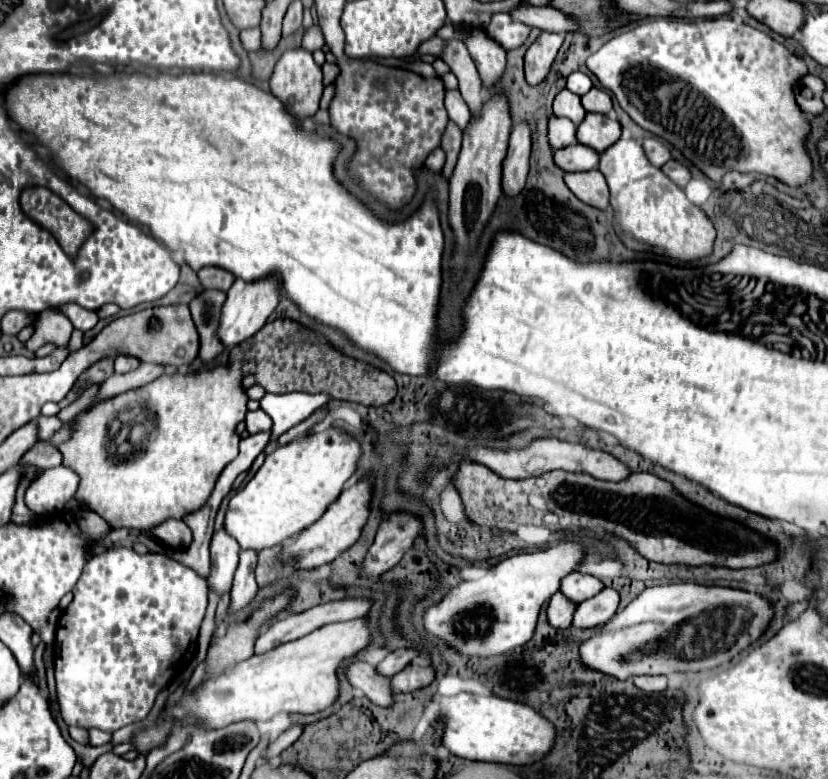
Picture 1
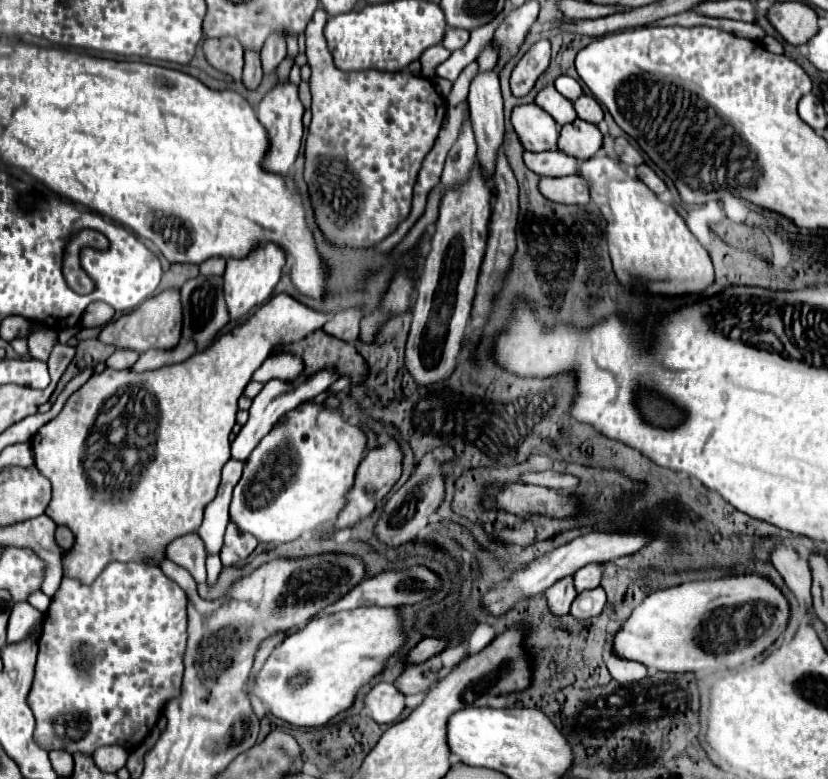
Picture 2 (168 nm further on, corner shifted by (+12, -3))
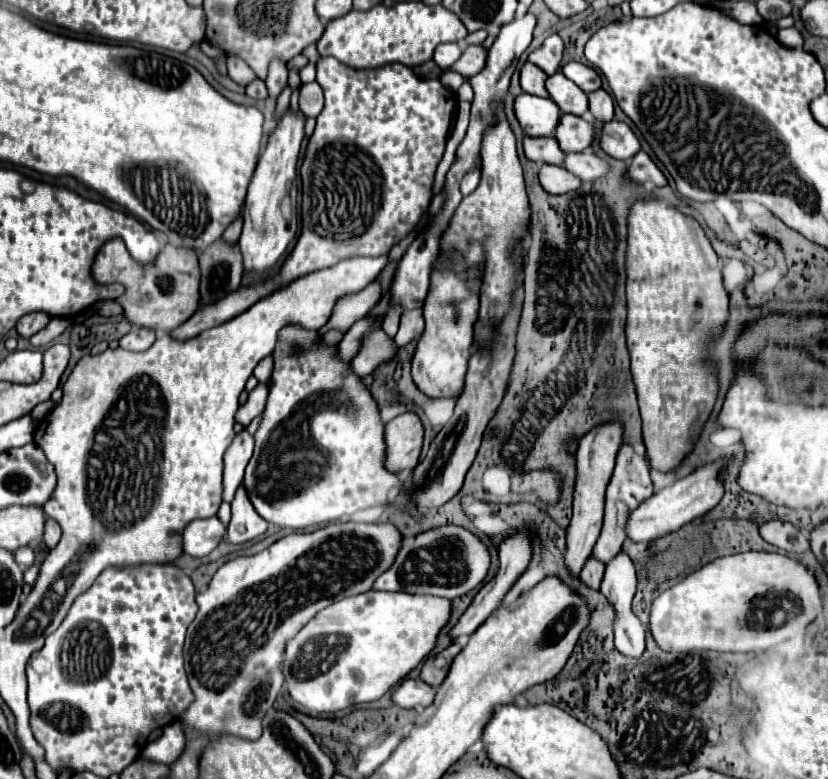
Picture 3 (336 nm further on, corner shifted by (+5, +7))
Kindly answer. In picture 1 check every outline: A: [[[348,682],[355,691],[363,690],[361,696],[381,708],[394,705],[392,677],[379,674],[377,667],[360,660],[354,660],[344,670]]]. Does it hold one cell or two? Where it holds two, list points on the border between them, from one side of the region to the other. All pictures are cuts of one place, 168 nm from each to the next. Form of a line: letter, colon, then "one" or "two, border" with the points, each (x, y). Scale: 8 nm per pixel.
A: one

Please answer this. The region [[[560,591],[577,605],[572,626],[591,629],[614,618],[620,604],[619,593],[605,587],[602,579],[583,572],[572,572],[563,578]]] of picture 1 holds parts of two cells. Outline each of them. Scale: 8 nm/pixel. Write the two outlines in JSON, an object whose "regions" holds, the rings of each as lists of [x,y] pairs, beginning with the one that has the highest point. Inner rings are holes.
{"regions":[[[[572,572],[563,578],[560,591],[566,594],[570,600],[580,604],[584,600],[593,598],[600,590],[605,588],[602,579],[583,572]]],[[[605,587],[593,598],[577,605],[572,626],[579,629],[591,629],[604,625],[614,618],[619,604],[619,593],[613,588]]]]}

